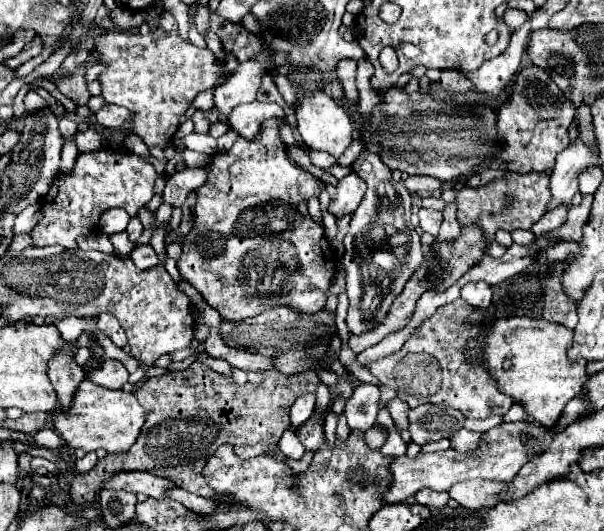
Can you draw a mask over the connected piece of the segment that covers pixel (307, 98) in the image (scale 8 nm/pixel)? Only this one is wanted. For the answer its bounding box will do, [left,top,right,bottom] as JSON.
[294,91,352,159]

